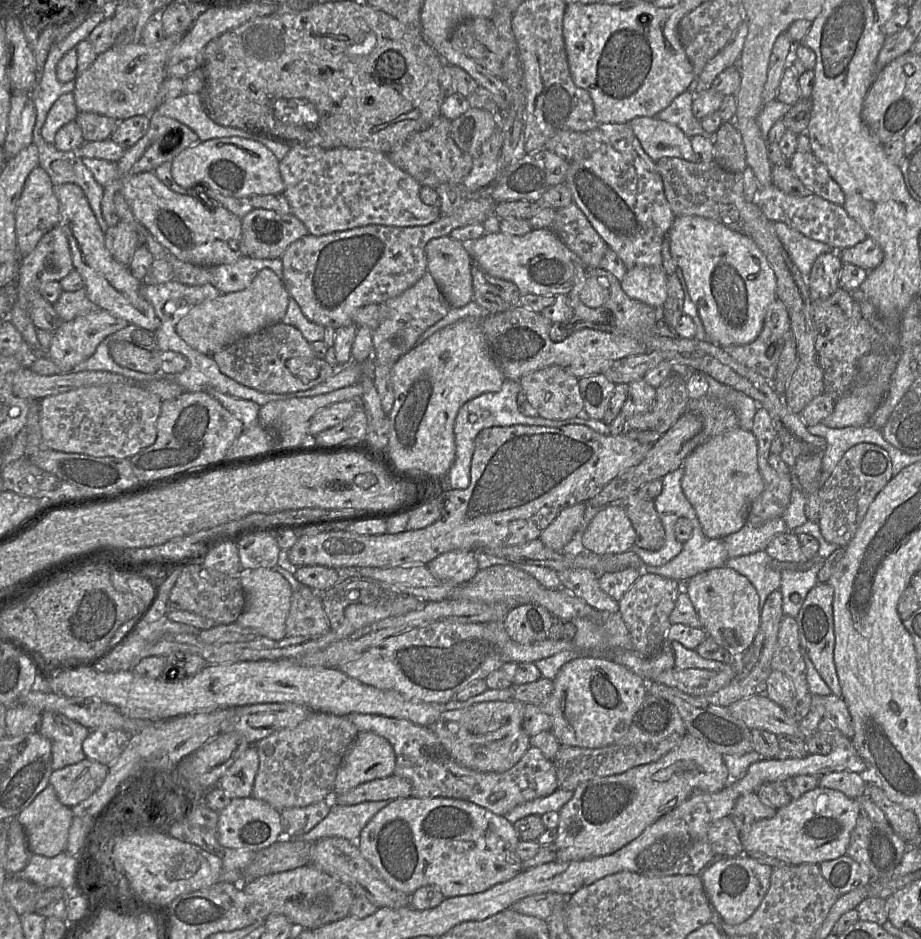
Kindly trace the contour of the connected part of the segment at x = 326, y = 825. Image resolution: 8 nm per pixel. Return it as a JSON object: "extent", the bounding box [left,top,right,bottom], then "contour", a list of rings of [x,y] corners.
{"extent":[290,801,391,843],"contour":[[[365,801],[355,805],[340,805],[331,802],[328,815],[319,824],[303,835],[290,838],[314,843],[324,838],[341,837],[357,842],[366,824],[391,801]]]}

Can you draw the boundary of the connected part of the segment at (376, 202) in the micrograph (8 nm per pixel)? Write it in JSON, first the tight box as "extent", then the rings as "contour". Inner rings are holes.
{"extent":[279,144,441,236],"contour":[[[293,144],[290,146],[287,155],[279,161],[279,169],[285,186],[283,195],[290,204],[291,213],[303,222],[311,235],[322,236],[372,224],[396,227],[425,226],[435,222],[441,216],[439,207],[427,205],[422,202],[420,198],[421,185],[408,173],[395,166],[389,160],[387,154],[382,152],[350,148],[325,149],[321,147]]]}

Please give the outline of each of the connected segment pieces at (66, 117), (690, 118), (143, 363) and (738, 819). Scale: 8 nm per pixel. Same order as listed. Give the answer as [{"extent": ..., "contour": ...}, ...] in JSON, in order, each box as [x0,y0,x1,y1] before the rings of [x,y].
[{"extent":[41,92,78,144],"contour":[[[73,92],[62,94],[50,108],[46,121],[41,129],[41,136],[53,144],[57,131],[66,123],[75,120],[78,109]]]},{"extent":[655,89,715,139],"contour":[[[688,89],[678,95],[668,107],[659,112],[655,117],[677,126],[690,138],[701,135],[713,139],[715,133],[706,132],[701,126],[701,120],[693,115],[693,101],[694,94]]]},{"extent":[110,341,160,374],"contour":[[[125,341],[112,343],[110,355],[118,365],[124,368],[145,374],[160,372],[158,361],[152,352],[137,347],[132,343]]]},{"extent":[730,793,776,836],"contour":[[[747,793],[737,799],[730,817],[742,836],[749,832],[755,822],[772,818],[776,812],[774,807],[763,803],[756,793]]]}]

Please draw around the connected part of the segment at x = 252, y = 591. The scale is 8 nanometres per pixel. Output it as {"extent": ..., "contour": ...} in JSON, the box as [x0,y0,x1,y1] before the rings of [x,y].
{"extent":[235,568,293,640],"contour":[[[259,568],[240,577],[245,593],[245,608],[235,623],[242,627],[253,628],[260,636],[273,640],[286,637],[286,619],[291,607],[293,591],[289,582],[270,568]]]}

